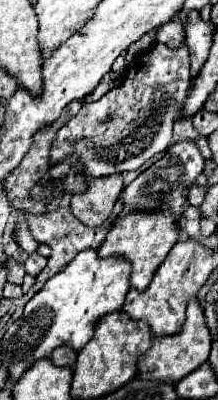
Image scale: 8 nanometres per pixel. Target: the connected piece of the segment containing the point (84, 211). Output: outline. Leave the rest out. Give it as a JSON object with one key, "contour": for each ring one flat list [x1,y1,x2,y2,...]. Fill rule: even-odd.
{"contour":[[109,174,99,178,87,180,87,190,83,194,71,194,71,210,73,214,87,226,101,226,111,208,115,206,121,190,123,190,123,176]]}

